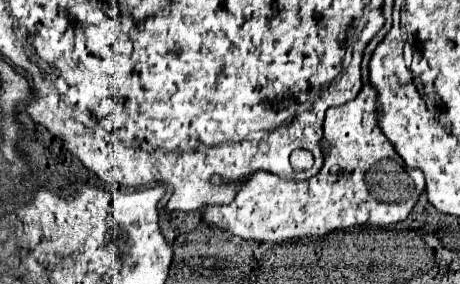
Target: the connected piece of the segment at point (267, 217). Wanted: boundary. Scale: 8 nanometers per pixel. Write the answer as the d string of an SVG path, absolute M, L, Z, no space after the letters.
M366 50L362 62L364 86L360 94L342 106L328 108L326 112L322 138L326 162L322 170L312 180L304 182L284 180L266 170L252 172L250 178L244 178L230 204L204 208L206 222L244 240L282 242L288 238L324 236L332 230L364 224L384 228L408 218L420 194L426 190L426 182L420 170L404 166L404 160L376 126L376 90L372 90L368 82L370 54L372 52Z

